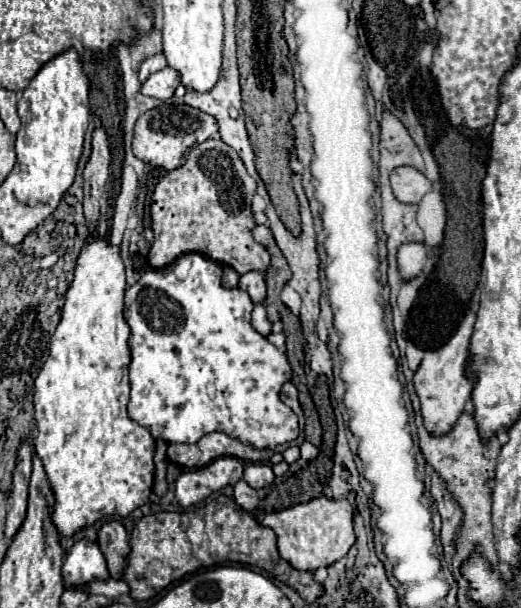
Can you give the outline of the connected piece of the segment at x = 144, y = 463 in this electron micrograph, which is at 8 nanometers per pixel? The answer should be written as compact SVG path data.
M88 237L88 243L82 247L80 257L76 261L76 275L74 281L66 293L66 303L62 309L62 319L50 339L50 355L42 367L42 371L36 377L36 393L34 393L34 409L36 409L36 427L38 433L34 435L34 453L40 457L44 463L44 471L48 477L48 483L54 493L54 507L52 507L52 523L60 537L72 537L74 533L82 531L86 525L94 525L106 515L116 515L116 517L126 517L140 505L144 505L152 493L152 483L154 483L154 437L150 431L136 421L132 421L126 413L128 401L130 401L130 379L128 379L128 365L130 365L130 327L124 319L124 294L126 290L125 266L120 259L120 249L112 247L106 239L102 237Z

